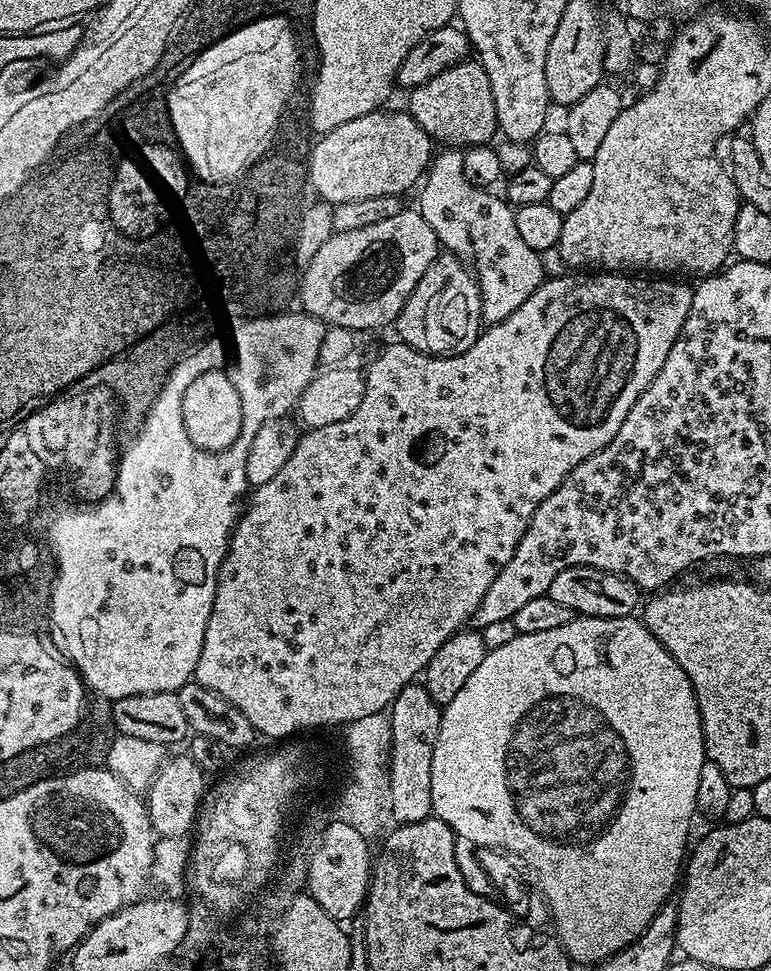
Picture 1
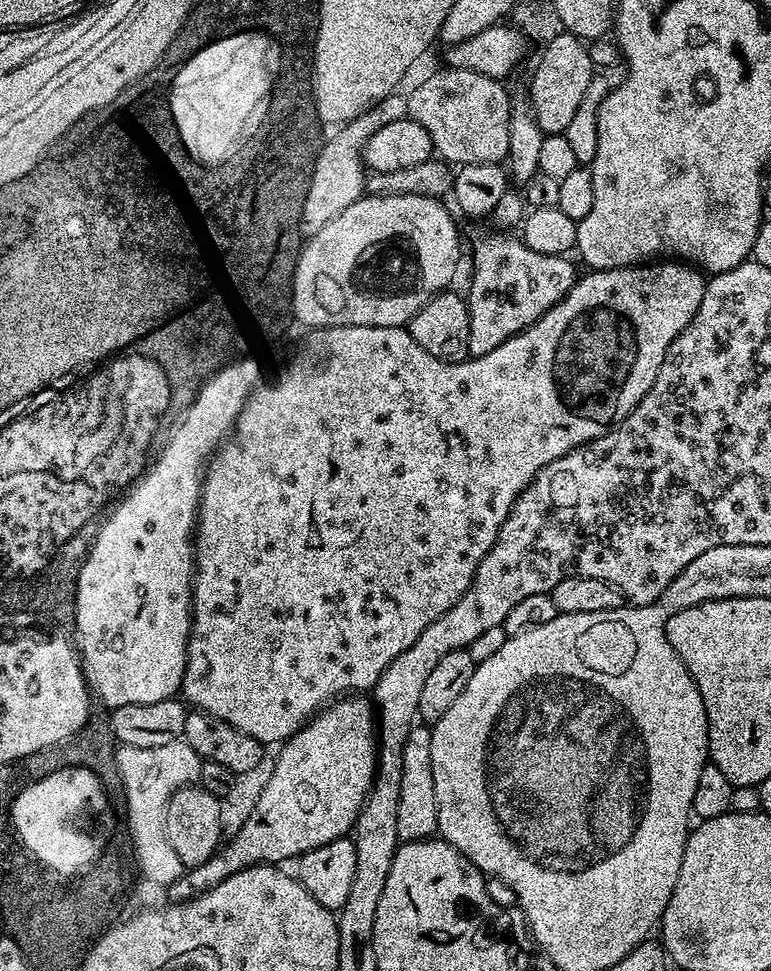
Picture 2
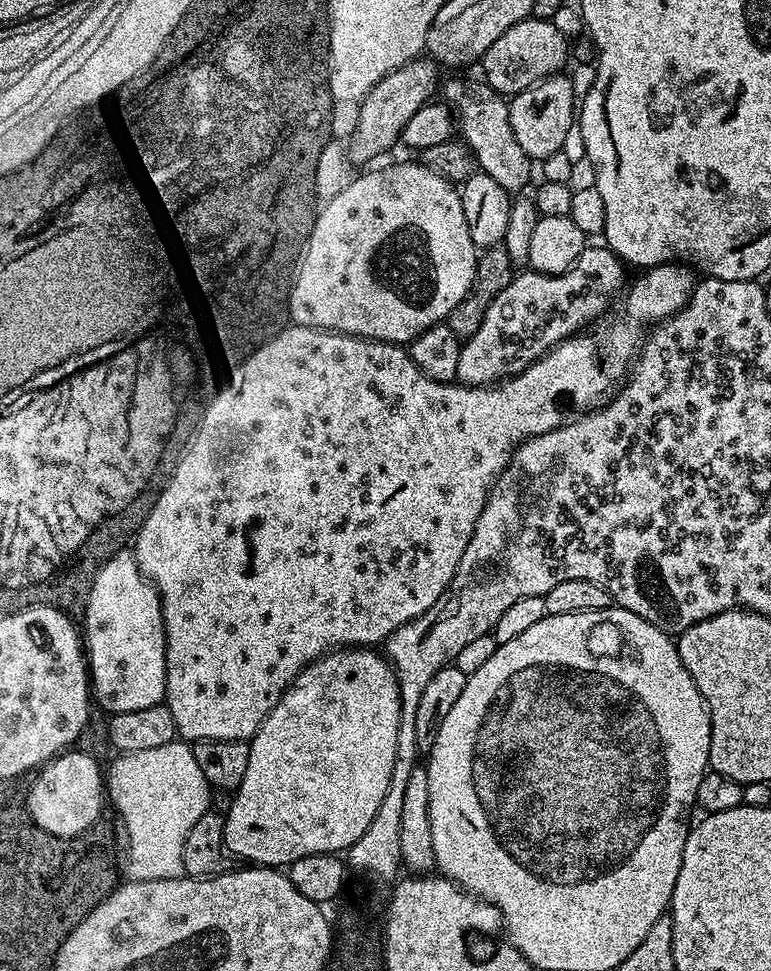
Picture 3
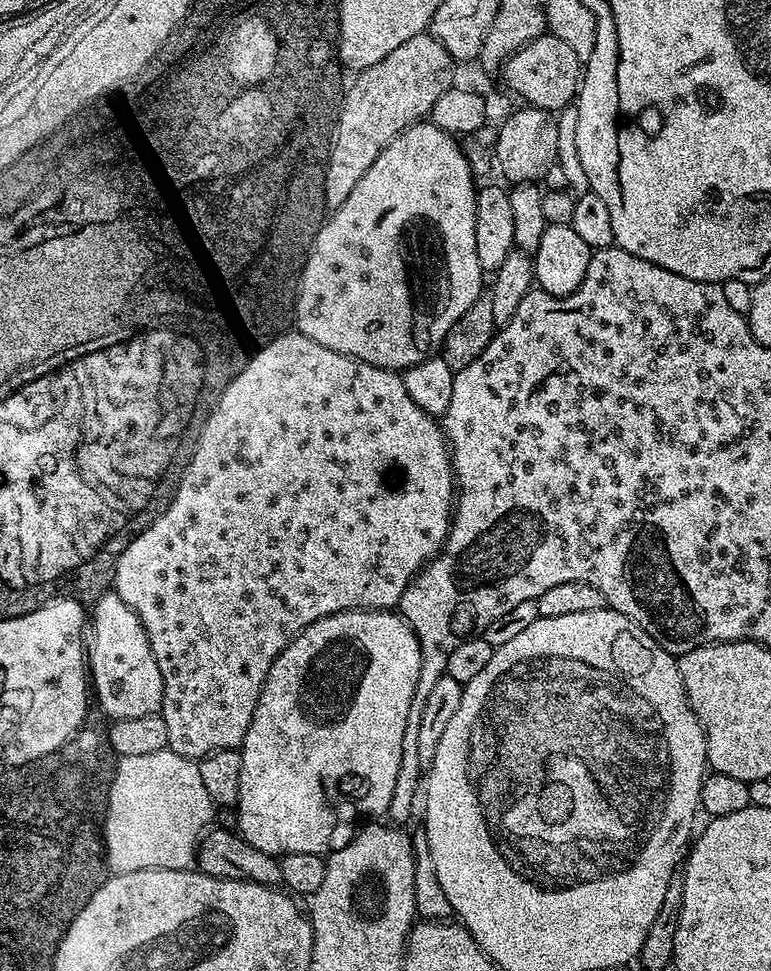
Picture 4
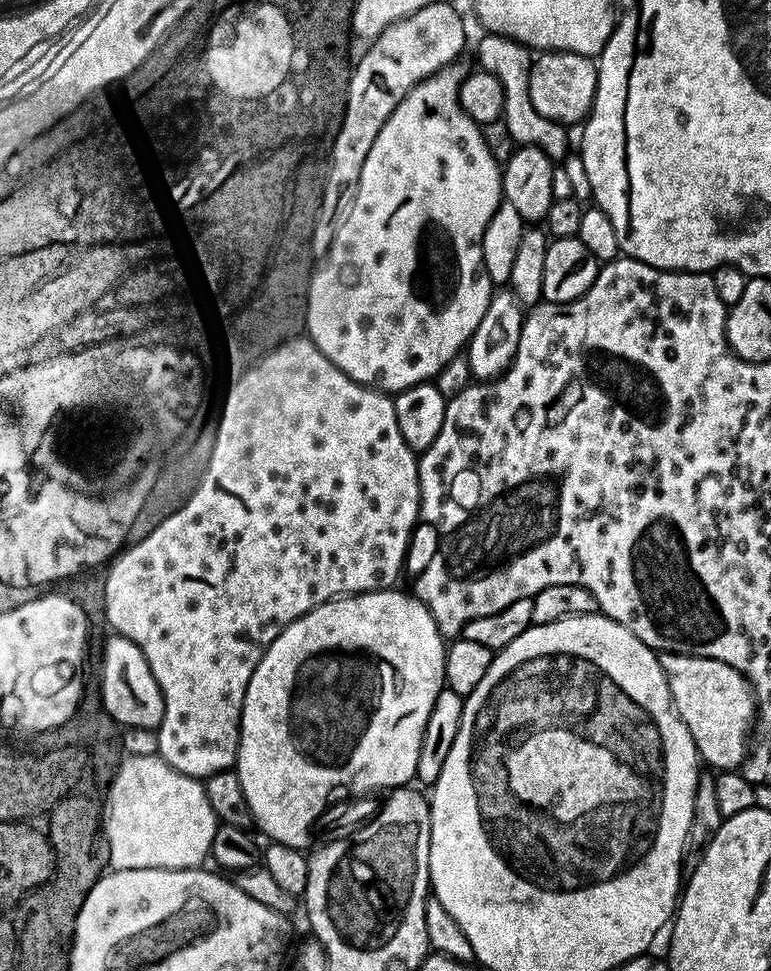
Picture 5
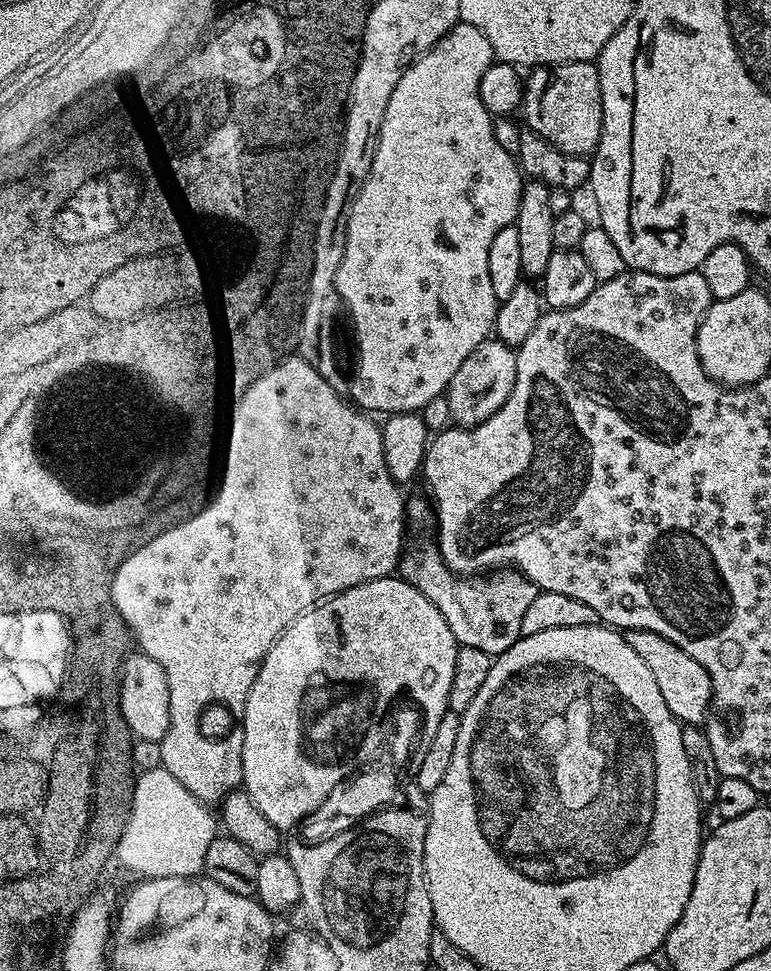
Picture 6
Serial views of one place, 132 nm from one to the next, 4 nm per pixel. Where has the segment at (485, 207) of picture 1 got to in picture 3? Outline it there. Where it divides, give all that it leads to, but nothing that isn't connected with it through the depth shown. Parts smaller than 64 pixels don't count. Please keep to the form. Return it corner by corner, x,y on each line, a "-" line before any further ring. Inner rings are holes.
607,246
599,247
584,247
575,262
557,276
531,270
517,271
512,281
490,302
478,330
474,330
474,334
461,343
456,380
465,386
491,386
509,376
515,376
529,368
534,361
541,360
556,344
561,344
568,337
587,329
598,317
609,311
610,305
625,287
626,265

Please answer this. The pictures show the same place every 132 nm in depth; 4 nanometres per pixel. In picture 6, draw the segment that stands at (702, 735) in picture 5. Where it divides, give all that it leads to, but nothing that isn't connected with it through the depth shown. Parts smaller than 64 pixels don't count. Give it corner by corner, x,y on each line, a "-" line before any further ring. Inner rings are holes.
634,628
627,633
626,638
634,654
638,654
638,658
646,662
650,674
654,674
654,682
658,682
658,690
662,693
670,714
674,714
681,725
703,725
712,707
712,683
706,670
698,666
698,662
694,662
694,658
690,658
686,650
662,638
662,634

